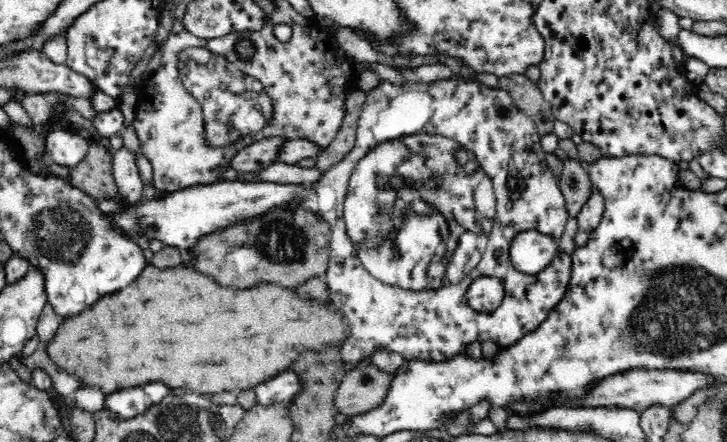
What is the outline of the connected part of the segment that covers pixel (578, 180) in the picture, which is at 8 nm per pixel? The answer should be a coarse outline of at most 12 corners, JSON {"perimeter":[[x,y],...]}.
{"perimeter":[[567,157],[559,187],[570,217],[588,198],[591,180],[584,162]]}

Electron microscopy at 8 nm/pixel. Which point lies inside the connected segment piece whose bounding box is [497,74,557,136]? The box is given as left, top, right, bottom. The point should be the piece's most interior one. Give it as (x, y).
(526, 94)

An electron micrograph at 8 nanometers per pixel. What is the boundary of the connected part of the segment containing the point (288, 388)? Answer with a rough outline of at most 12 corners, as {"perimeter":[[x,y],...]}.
{"perimeter":[[292,372],[256,386],[256,405],[288,403],[299,392]]}

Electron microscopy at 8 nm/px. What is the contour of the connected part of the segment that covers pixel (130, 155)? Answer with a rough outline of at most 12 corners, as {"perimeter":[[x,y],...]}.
{"perimeter":[[122,145],[112,150],[119,201],[141,201],[144,184],[136,154]]}

